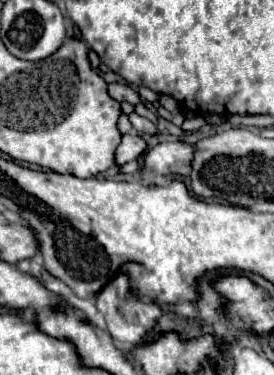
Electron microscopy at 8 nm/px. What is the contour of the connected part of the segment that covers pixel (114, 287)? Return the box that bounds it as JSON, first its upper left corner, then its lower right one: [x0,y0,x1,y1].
[97,272,161,344]

